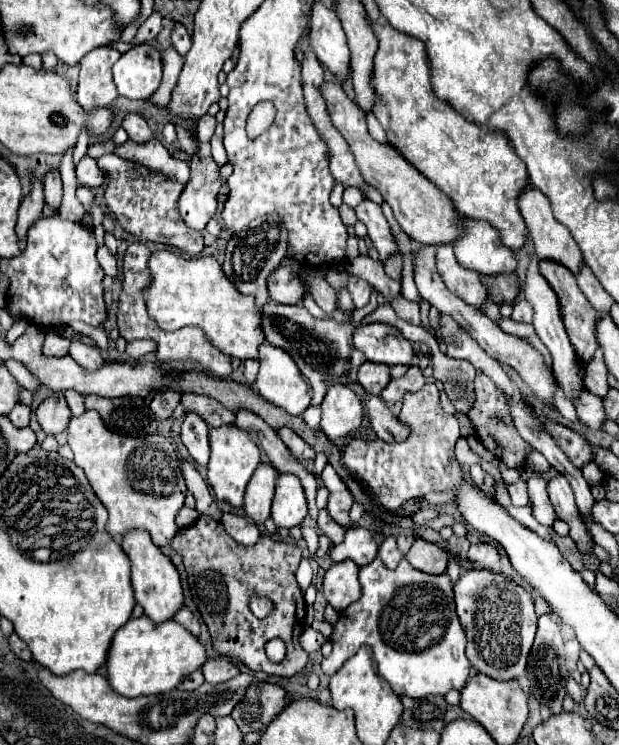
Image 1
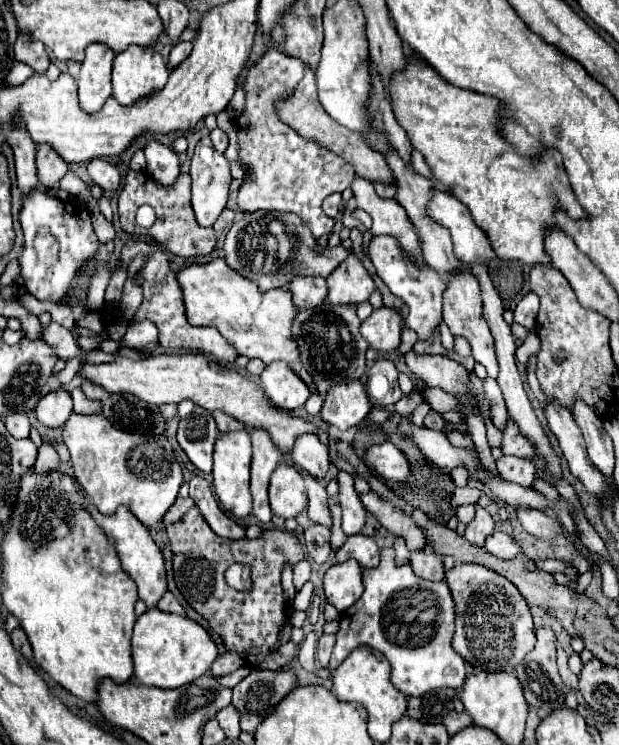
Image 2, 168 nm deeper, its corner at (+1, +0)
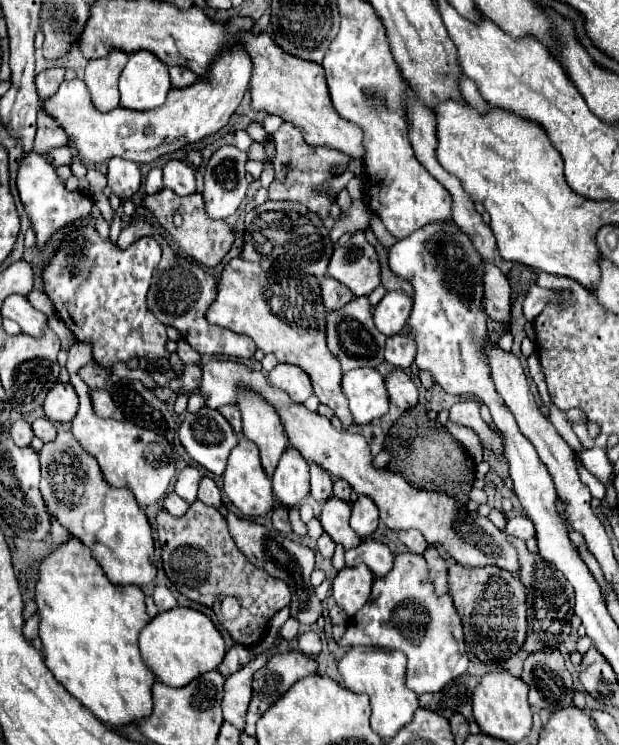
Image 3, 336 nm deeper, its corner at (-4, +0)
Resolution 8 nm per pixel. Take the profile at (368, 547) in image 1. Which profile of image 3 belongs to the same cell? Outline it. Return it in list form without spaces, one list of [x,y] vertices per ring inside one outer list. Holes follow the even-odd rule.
[[[365,540],[359,548],[345,550],[345,564],[347,566],[367,564],[369,570],[377,578],[383,578],[383,574],[393,568],[393,558],[395,558],[395,554],[385,544],[373,542],[373,540]]]

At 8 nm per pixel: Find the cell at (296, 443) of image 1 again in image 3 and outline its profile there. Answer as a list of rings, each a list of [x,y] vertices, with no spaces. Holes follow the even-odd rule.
[[[311,464],[311,496],[317,502],[325,502],[329,500],[329,496],[333,496],[333,480],[317,464]]]

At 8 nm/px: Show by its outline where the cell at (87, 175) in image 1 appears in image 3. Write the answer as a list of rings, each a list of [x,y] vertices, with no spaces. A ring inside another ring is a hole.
[[[113,158],[109,160],[107,180],[109,180],[109,188],[113,194],[117,194],[123,200],[129,200],[141,188],[143,174],[135,162]]]

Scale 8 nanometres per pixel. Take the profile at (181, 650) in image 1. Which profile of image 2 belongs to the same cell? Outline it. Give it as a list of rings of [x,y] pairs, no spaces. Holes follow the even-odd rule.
[[[148,610],[134,624],[132,634],[132,660],[134,678],[144,686],[154,688],[180,688],[186,682],[194,682],[210,670],[218,656],[218,648],[210,634],[194,620],[162,610]]]

